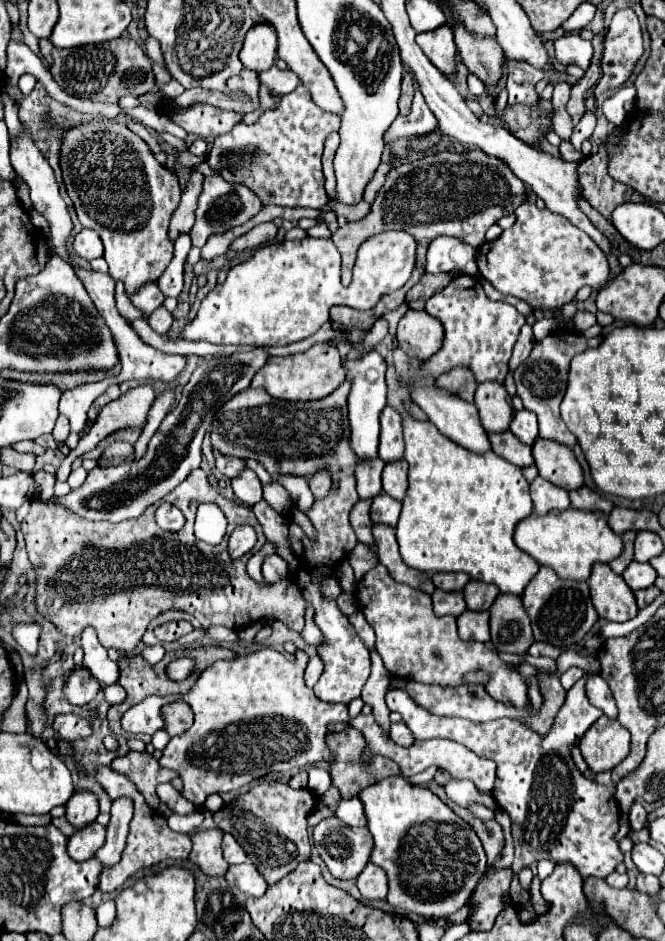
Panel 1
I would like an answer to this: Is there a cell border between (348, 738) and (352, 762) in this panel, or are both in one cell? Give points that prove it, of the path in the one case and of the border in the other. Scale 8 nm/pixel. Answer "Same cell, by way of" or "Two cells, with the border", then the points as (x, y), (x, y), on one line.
Same cell, by way of (349, 750)

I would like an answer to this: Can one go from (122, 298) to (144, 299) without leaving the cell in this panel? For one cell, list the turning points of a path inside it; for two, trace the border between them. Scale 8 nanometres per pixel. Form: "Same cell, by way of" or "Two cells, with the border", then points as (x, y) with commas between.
Two cells, with the border (130, 296), (132, 302), (134, 303), (134, 306), (138, 310), (141, 310), (146, 316), (148, 316)

